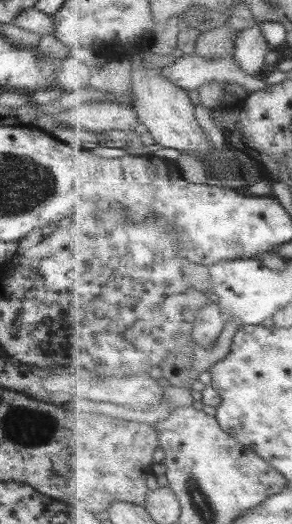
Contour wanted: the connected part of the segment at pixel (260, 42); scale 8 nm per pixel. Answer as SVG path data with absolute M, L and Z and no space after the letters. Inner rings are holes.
M261 24L245 29L237 39L234 57L249 74L258 75L267 66L267 54L273 50Z

